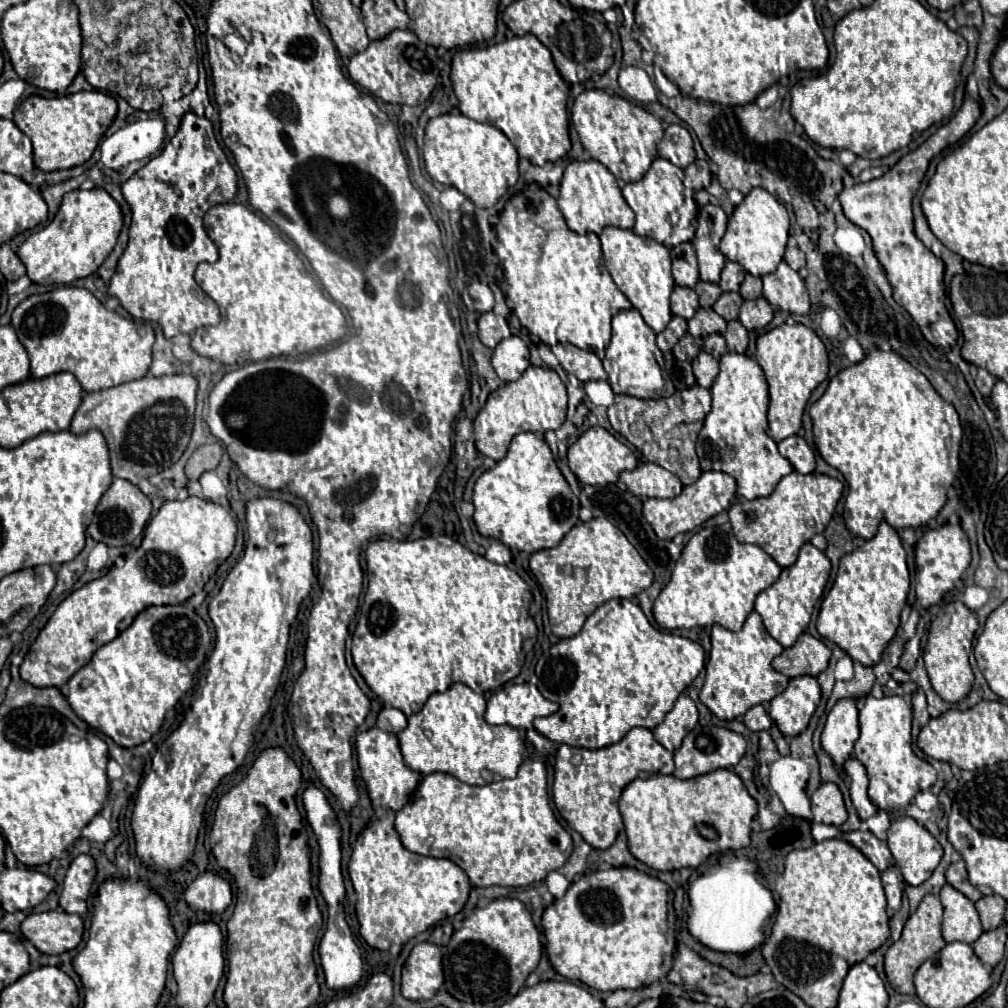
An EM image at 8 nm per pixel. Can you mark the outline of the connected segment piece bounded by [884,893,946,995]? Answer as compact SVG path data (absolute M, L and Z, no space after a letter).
M928 893L920 901L918 909L908 917L902 937L896 943L892 943L884 955L884 969L886 969L886 977L892 985L892 989L896 989L898 993L904 993L904 995L914 995L912 977L914 977L916 969L946 945L944 937L940 933L940 925L942 925L942 903L936 895Z

